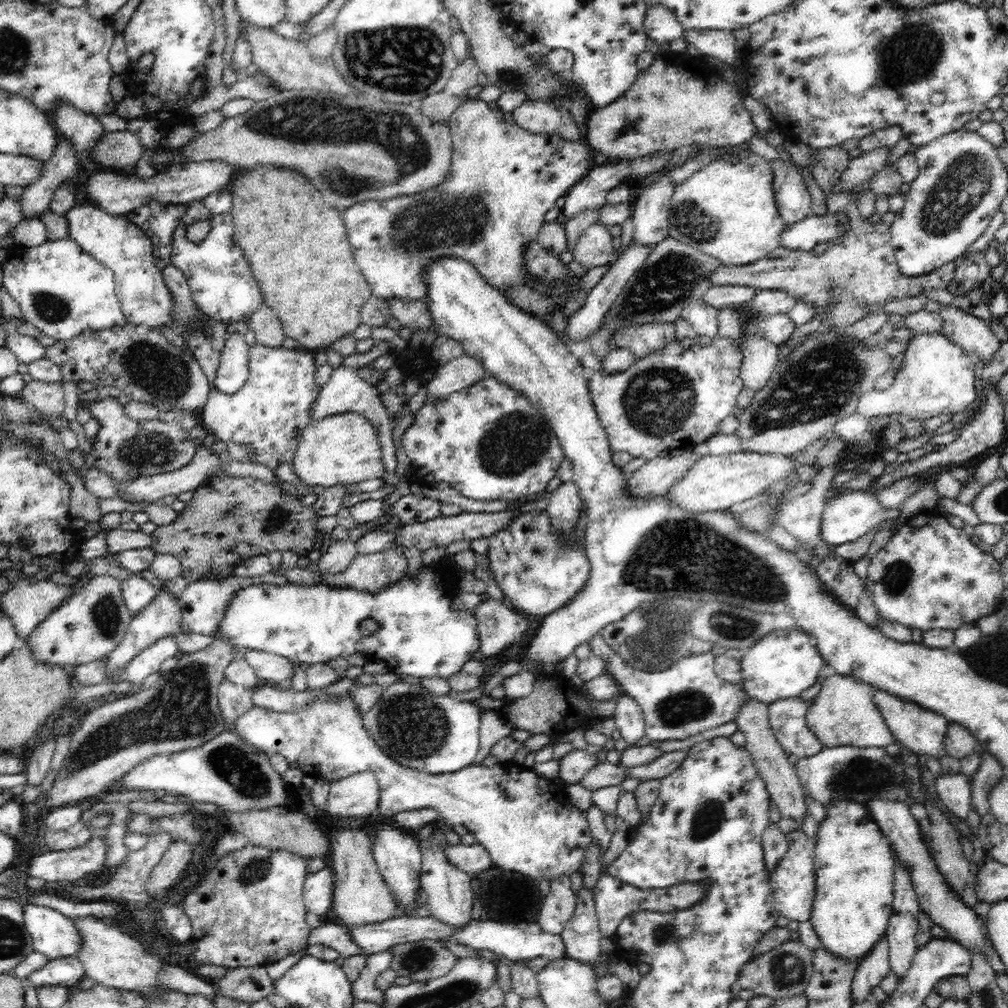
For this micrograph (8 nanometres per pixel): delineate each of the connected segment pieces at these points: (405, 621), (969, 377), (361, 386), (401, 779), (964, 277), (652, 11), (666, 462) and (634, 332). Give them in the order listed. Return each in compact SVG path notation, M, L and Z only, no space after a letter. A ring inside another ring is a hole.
M443 561L438 563L432 563L427 568L420 568L417 575L410 577L408 573L404 574L398 582L392 582L390 586L384 587L384 590L380 590L378 594L364 592L362 590L356 590L354 588L338 588L338 587L329 587L326 584L310 584L306 585L297 585L294 583L286 583L284 586L278 586L278 584L252 584L246 586L246 588L240 589L234 596L233 599L230 599L228 606L226 607L225 613L223 614L222 620L219 622L216 634L216 639L228 639L232 643L232 647L238 647L238 649L252 649L256 651L264 651L266 653L273 653L278 656L284 656L287 660L290 660L292 663L301 664L307 663L309 666L320 663L328 663L333 658L338 657L348 657L356 653L362 653L369 658L370 661L383 661L389 669L389 672L394 673L398 676L410 675L414 677L423 678L442 678L448 681L448 678L452 678L454 674L458 674L462 670L462 666L471 660L472 654L480 650L480 637L478 637L477 632L477 622L476 617L474 616L473 610L454 610L451 607L452 597L458 594L457 587L454 586L456 579L456 572L452 571L452 568L446 564L443 564ZM366 618L371 618L378 628L376 629L376 634L372 636L362 636L358 632L358 624Z
M916 334L907 345L905 359L891 387L862 394L856 412L865 417L900 414L904 419L921 421L944 412L951 412L957 419L969 415L980 402L977 357L954 344L945 334Z
M344 365L333 368L331 377L324 386L321 386L316 400L309 408L310 418L314 421L320 420L320 418L334 416L334 414L344 414L348 412L361 414L373 424L374 430L378 432L378 443L380 443L382 453L381 461L384 468L388 472L395 472L396 453L392 437L392 430L394 430L395 425L388 416L386 407L381 399L381 393L376 391L375 383L368 383L368 381L360 379L357 370L356 368L346 367Z
M350 693L340 699L315 701L291 716L255 708L236 720L234 731L244 742L268 755L268 758L275 754L282 755L288 761L288 768L296 768L304 776L316 780L326 779L334 783L354 774L372 772L379 781L378 813L382 816L391 817L404 810L435 808L444 827L464 826L472 832L476 839L475 844L483 846L489 852L495 866L506 872L520 872L524 876L530 876L534 882L540 882L544 878L554 880L558 876L569 876L578 871L582 866L586 846L592 842L586 813L572 805L563 785L554 784L552 780L538 775L528 766L497 763L489 768L472 763L454 773L427 774L394 761L364 729L363 716L358 713Z
M984 250L971 253L957 261L954 276L945 289L954 296L965 295L974 286L982 286L990 276L991 269L984 257Z
M660 4L649 6L644 18L648 38L659 44L672 42L684 37L684 27L674 12Z
M691 449L672 457L656 457L646 462L628 475L626 485L634 497L666 495L670 486L684 478L684 474L700 460Z
M672 322L630 326L630 328L618 330L614 336L616 346L629 350L637 359L654 350L662 350L672 340L677 340Z

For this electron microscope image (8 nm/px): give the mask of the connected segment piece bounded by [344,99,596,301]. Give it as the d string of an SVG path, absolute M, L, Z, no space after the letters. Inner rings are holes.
M481 99L464 100L452 112L448 123L453 152L451 176L441 186L411 196L363 201L344 212L356 265L368 281L372 295L377 298L427 301L428 289L423 281L425 266L428 261L444 257L466 259L486 282L500 292L516 285L527 285L525 276L528 270L523 257L525 246L537 241L542 226L546 224L546 212L596 166L595 154L584 142L570 142L559 134L528 132L516 123L504 121L502 111L492 110Z

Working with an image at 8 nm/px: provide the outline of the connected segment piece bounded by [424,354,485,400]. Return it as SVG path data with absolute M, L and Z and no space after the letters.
M462 355L437 367L435 375L427 382L427 398L444 400L454 392L460 392L484 379L484 367L472 355Z

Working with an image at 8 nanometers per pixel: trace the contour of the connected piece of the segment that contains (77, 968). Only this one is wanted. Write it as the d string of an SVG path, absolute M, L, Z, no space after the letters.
M60 957L49 960L32 974L22 976L22 978L24 985L32 985L35 990L41 986L64 986L75 989L85 978L85 970L78 957Z

